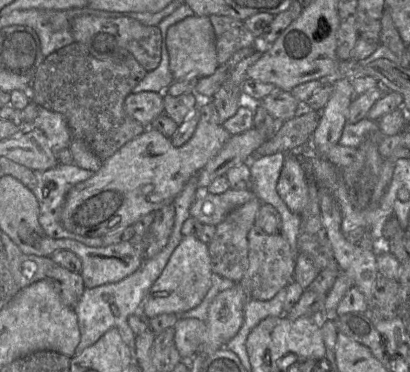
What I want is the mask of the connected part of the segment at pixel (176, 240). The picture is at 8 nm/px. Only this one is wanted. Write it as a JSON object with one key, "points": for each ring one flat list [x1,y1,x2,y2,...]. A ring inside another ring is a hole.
{"points":[[198,174,193,175,185,184,181,192,174,200,175,217,174,226,170,238,166,246,152,258,145,259,143,264,131,275,123,280,97,286,95,288,85,288,84,293,73,308,77,317,80,330,80,342,75,350,75,355,79,355,82,351,94,344,100,337,111,328,117,328,123,341,129,346,132,354,135,350,136,335,128,325,128,317,130,315,138,315,138,311,142,306,144,297,148,294,153,283,158,279,165,268,172,252,181,242,183,223,190,217,190,207,199,195,197,187]]}

